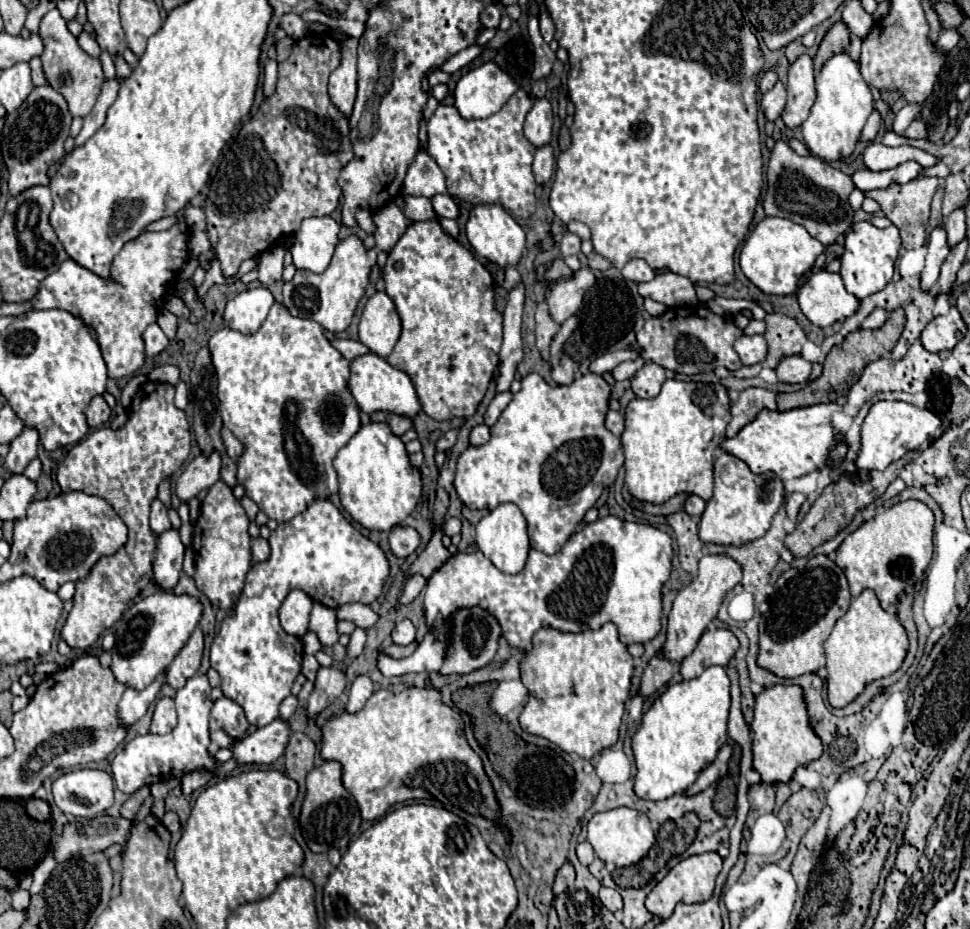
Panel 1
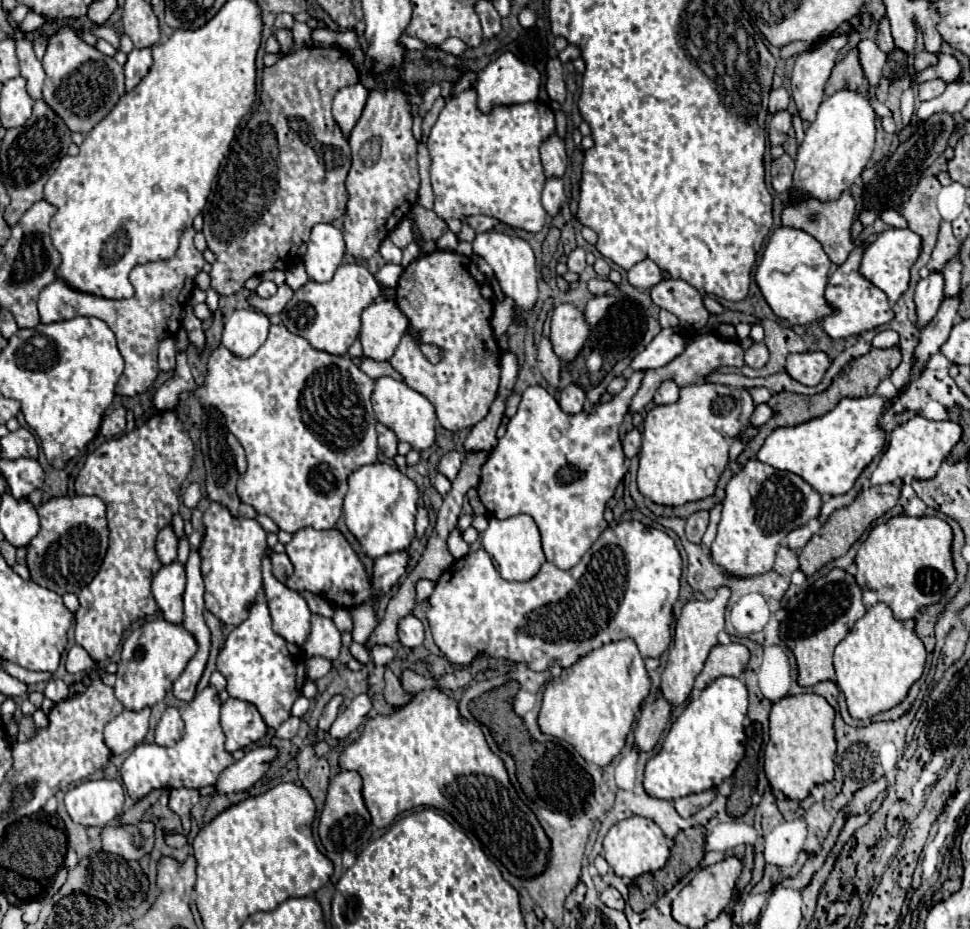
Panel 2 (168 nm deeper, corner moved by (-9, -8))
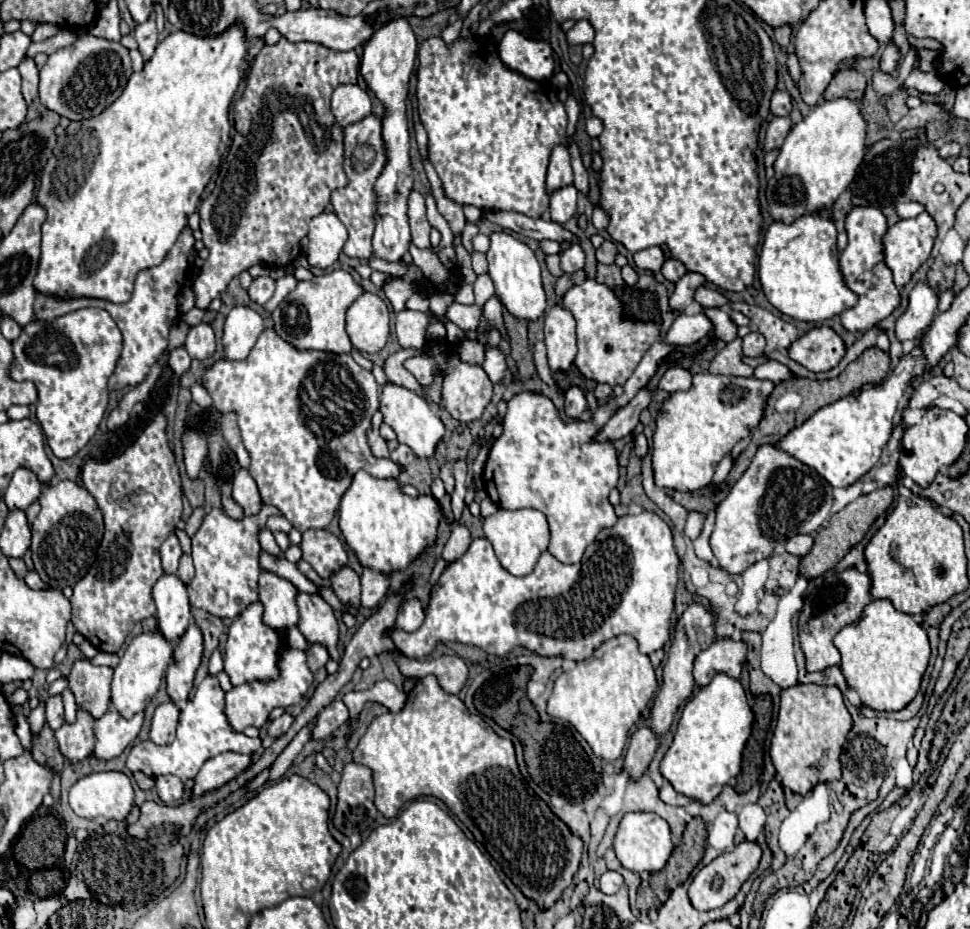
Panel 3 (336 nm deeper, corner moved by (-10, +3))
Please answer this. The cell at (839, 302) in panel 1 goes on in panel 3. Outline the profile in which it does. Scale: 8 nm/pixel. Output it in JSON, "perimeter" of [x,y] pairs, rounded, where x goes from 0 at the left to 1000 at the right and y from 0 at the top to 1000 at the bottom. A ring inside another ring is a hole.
{"perimeter":[[[880,222],[872,230],[872,252],[874,252],[874,265],[866,273],[866,288],[870,295],[870,301],[876,312],[885,316],[885,327],[880,332],[874,332],[866,338],[866,347],[876,357],[891,357],[911,342],[915,342],[928,327],[928,314],[922,308],[920,293],[911,282],[911,263],[909,256],[915,248],[913,233],[899,222]]]}

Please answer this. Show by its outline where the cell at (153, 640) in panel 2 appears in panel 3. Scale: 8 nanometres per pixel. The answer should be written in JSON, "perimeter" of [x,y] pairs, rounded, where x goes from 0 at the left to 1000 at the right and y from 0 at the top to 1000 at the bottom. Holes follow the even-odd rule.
{"perimeter":[[[146,680],[144,685],[136,687],[128,706],[124,708],[124,715],[118,719],[118,730],[113,736],[115,760],[126,773],[134,775],[138,769],[148,766],[148,762],[155,758],[157,749],[165,741],[171,719],[177,715],[177,700],[179,695],[165,680]]]}

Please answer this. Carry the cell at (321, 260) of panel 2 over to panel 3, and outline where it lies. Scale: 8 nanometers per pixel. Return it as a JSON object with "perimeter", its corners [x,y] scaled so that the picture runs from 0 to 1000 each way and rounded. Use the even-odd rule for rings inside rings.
{"perimeter":[[[332,228],[320,237],[318,258],[320,286],[334,291],[348,280],[353,265],[359,258],[359,250],[346,230]]]}

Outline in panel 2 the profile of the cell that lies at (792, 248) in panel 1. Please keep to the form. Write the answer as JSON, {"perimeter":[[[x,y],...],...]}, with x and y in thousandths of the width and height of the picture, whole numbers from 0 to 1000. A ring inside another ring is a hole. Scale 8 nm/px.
{"perimeter":[[[803,244],[793,255],[793,262],[780,285],[778,302],[801,341],[813,346],[815,350],[832,350],[836,346],[846,346],[857,337],[857,330],[848,320],[855,285],[857,281],[842,257],[826,247]]]}

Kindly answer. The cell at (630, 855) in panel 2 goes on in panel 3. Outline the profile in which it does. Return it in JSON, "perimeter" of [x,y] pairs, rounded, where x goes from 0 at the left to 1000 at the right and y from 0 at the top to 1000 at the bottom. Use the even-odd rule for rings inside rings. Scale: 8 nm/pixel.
{"perimeter":[[[649,874],[641,881],[635,902],[633,902],[633,917],[645,936],[652,936],[655,940],[672,940],[682,936],[685,930],[689,928],[693,915],[695,915],[695,909],[693,909],[693,898],[691,898],[689,885],[682,883],[678,876]]]}

